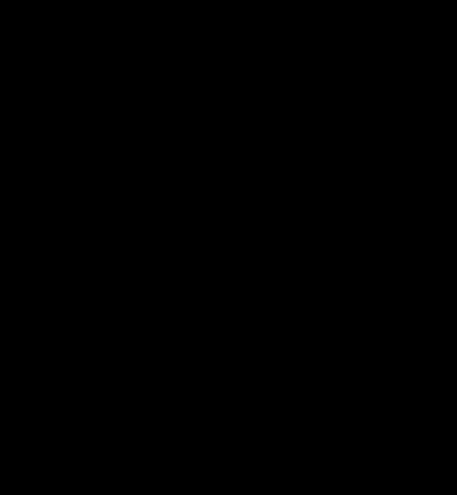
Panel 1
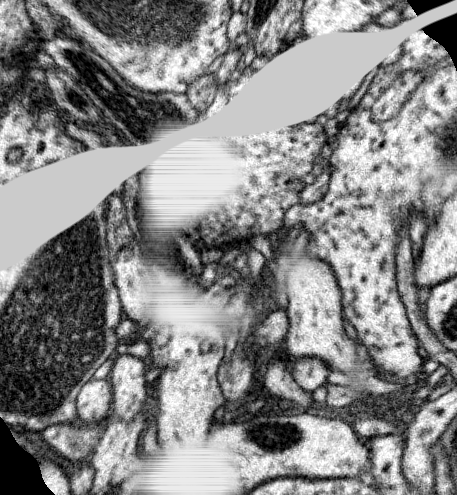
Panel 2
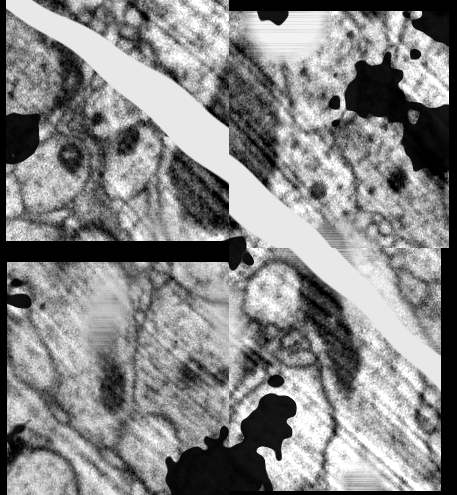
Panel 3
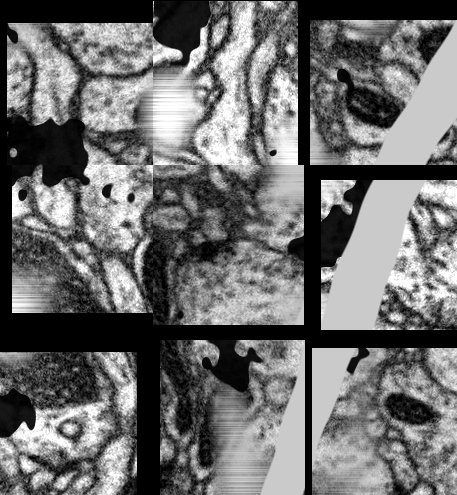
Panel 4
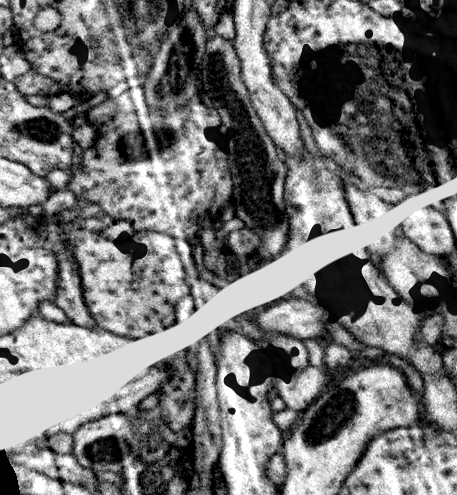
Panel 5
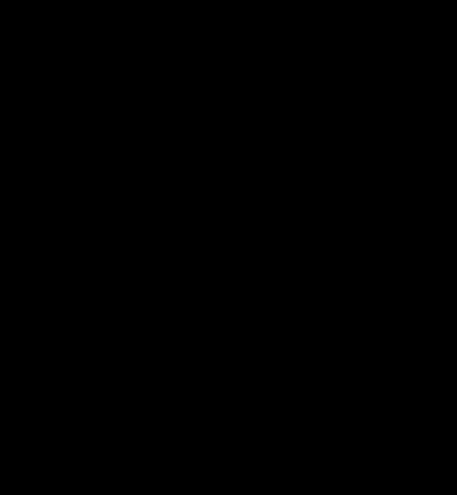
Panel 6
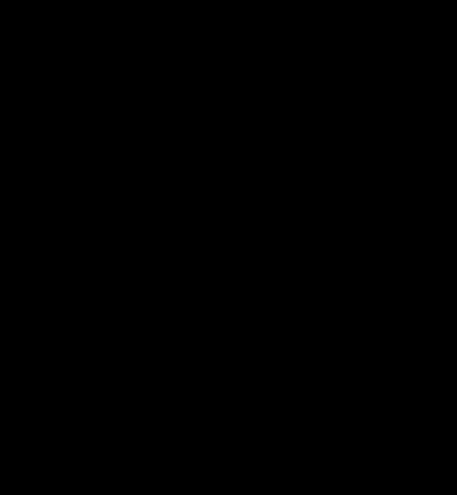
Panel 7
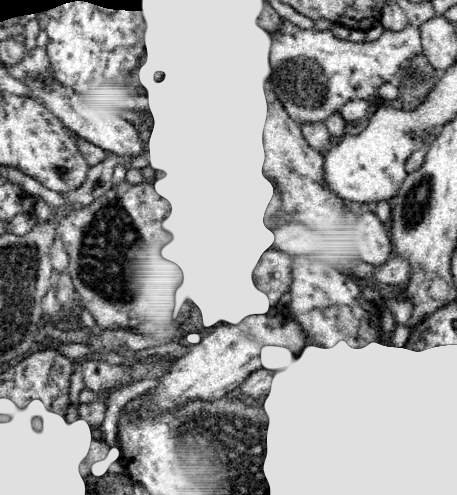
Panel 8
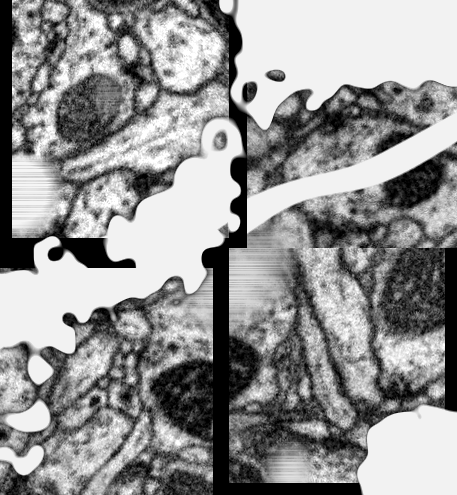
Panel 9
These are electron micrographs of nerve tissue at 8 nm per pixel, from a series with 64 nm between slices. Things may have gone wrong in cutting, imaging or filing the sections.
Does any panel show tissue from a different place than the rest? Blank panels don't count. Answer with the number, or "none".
3

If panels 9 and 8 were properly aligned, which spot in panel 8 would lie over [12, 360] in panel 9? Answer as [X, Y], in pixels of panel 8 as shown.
[108, 63]

